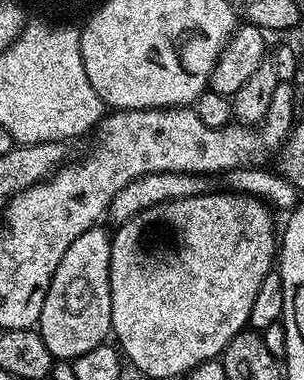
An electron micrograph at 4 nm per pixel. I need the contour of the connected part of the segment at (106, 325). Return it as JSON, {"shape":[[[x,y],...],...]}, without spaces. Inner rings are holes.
{"shape":[[[93,228],[82,232],[58,260],[46,300],[42,304],[38,329],[53,359],[71,360],[98,348],[112,334],[112,305],[110,304],[110,252],[112,234]]]}

